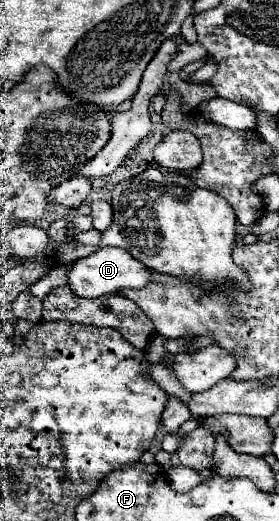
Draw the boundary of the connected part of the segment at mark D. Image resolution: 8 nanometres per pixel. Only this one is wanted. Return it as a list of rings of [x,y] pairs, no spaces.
[[[100,247],[96,253],[72,263],[66,283],[74,295],[102,297],[102,295],[120,293],[122,289],[128,289],[128,287],[134,287],[134,289],[144,287],[148,283],[148,275],[152,275],[152,271],[148,271],[140,261],[132,259],[128,251],[120,247]]]

